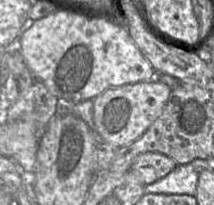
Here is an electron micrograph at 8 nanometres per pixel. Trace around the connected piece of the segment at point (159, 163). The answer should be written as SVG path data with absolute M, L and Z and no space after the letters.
M145 152L134 159L129 171L146 186L162 179L176 166L177 163L165 154Z

